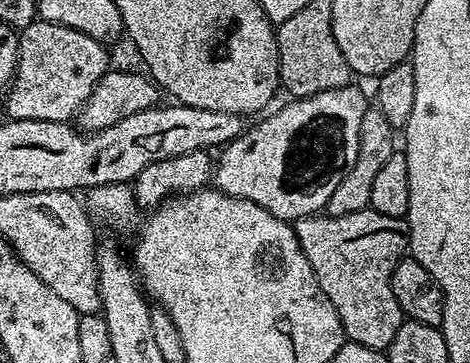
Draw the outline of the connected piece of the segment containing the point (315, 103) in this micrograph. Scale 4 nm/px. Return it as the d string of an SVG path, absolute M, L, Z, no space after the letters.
M354 87L324 90L320 94L291 99L291 104L275 107L269 113L271 116L260 121L255 128L247 127L242 135L221 149L219 160L217 157L212 180L218 191L256 202L256 206L264 206L273 216L287 222L321 213L328 198L332 198L332 190L344 182L344 174L348 174L348 170L352 170L352 162L356 162L360 126L364 122L368 101L365 94Z

